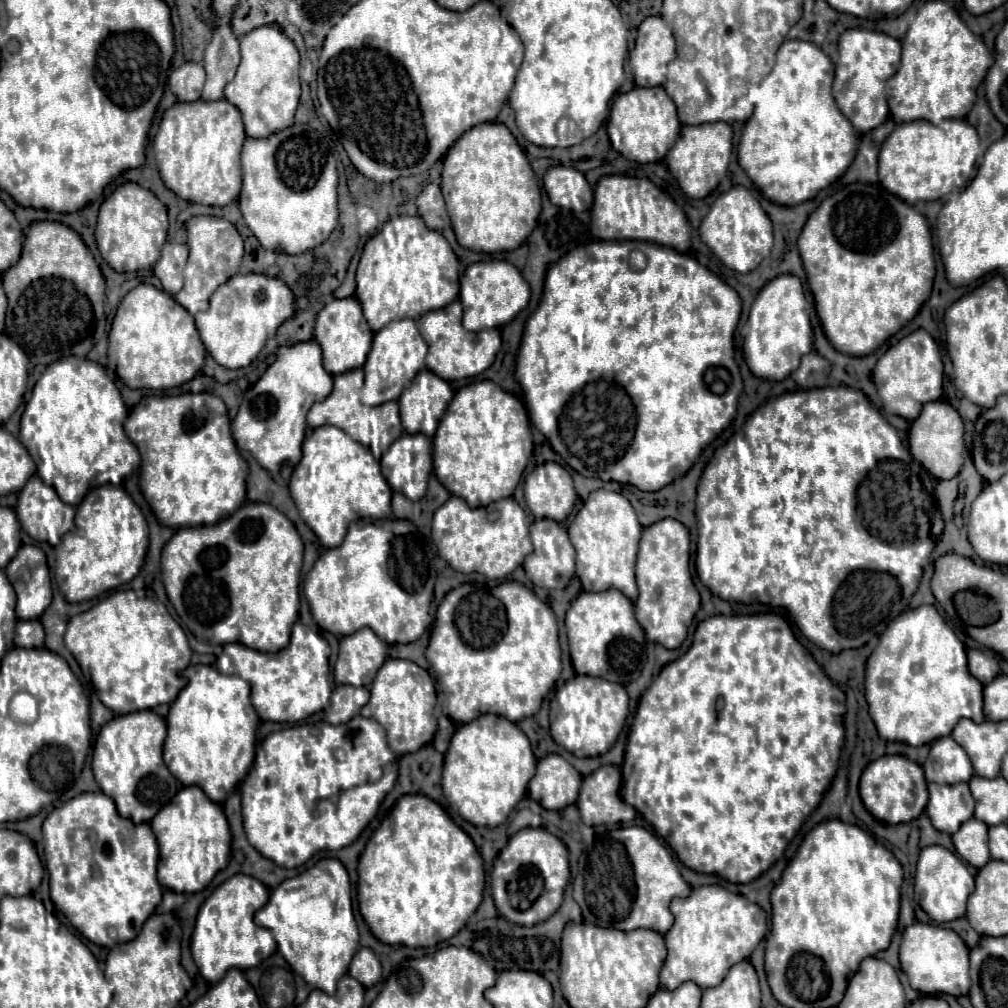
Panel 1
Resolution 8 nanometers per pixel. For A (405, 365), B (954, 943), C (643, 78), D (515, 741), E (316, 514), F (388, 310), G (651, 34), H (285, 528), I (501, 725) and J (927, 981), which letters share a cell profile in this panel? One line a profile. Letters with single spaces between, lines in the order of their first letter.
A
B J
C G
D I
E
F
H

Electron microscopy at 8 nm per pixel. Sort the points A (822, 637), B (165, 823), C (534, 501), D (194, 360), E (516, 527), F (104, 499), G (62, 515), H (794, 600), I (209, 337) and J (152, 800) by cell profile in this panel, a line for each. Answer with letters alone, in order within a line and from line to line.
A H
B
C
D
E
F
G
I
J

